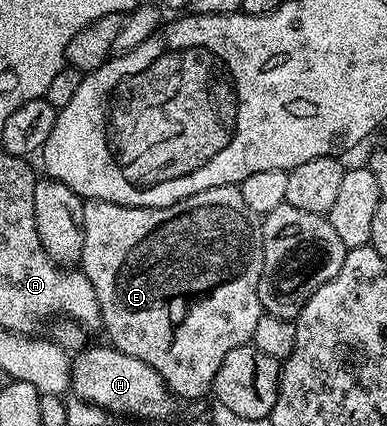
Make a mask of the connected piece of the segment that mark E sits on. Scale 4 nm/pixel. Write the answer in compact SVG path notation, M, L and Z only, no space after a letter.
M237 186L207 188L170 206L85 202L79 270L95 288L101 326L109 337L106 339L119 352L155 368L178 399L208 395L227 352L252 339L263 313L259 300L259 276L263 272L261 223L258 214L247 208Z

